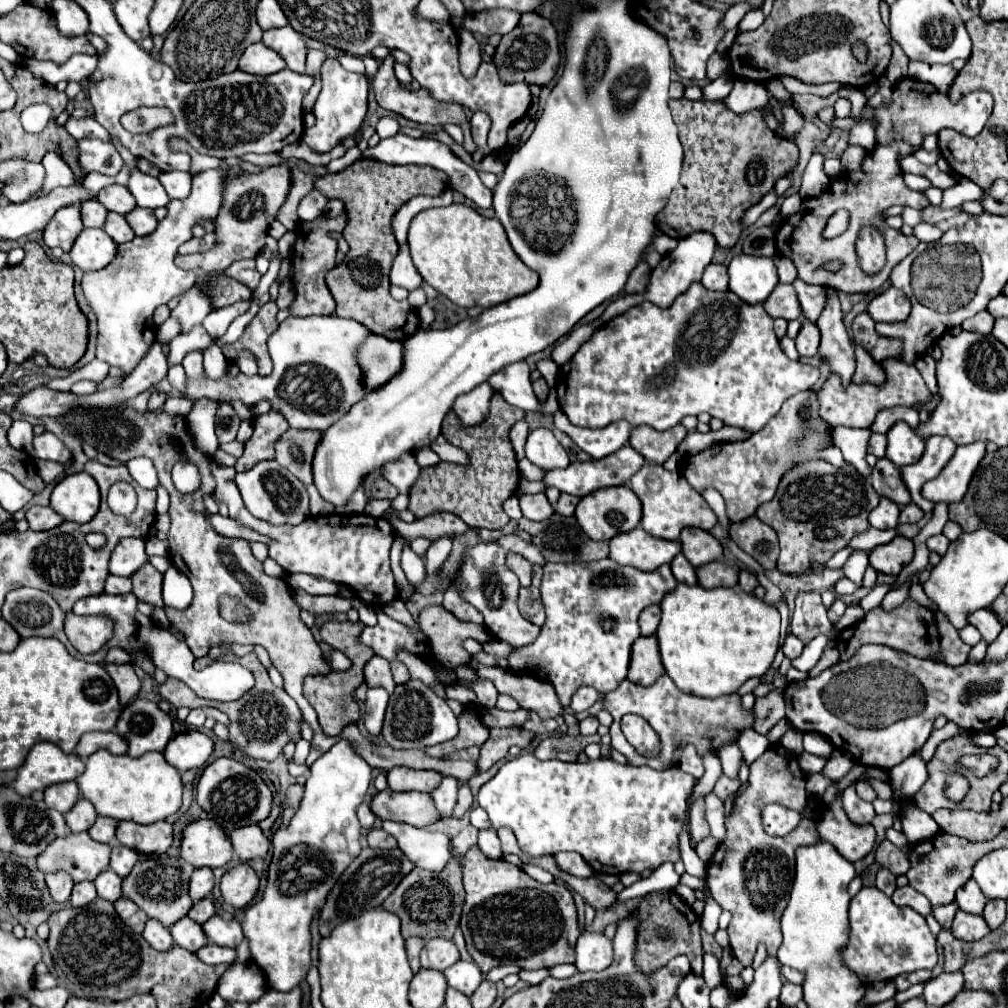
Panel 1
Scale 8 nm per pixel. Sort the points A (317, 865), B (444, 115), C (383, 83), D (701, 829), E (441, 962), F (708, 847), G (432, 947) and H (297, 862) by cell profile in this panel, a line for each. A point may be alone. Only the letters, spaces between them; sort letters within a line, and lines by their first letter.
A H
B C
D
E G
F

